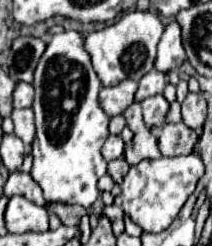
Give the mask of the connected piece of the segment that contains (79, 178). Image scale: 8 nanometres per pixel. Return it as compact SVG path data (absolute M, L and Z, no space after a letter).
M63 31L59 35L53 35L47 43L45 53L39 59L39 65L35 69L35 127L37 135L33 139L33 169L31 177L39 183L43 189L45 201L61 201L61 203L75 203L83 207L91 207L95 199L99 197L97 179L107 173L107 161L101 155L101 147L105 139L109 137L109 115L99 107L97 95L101 85L101 79L97 77L89 53L83 45L83 35L79 31Z

